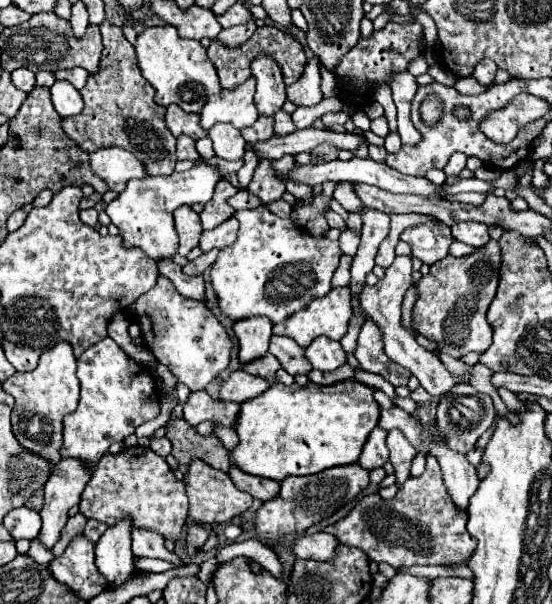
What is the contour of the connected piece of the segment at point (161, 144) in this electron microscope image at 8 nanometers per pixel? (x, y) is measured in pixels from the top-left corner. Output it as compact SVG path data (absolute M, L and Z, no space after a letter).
M103 22L103 56L97 74L89 76L81 96L85 108L77 116L61 120L61 128L69 140L73 140L83 152L93 152L99 148L125 148L143 166L149 176L167 176L175 170L175 138L165 126L165 108L155 102L155 90L143 78L141 68L135 58L135 48L127 42L121 28Z

